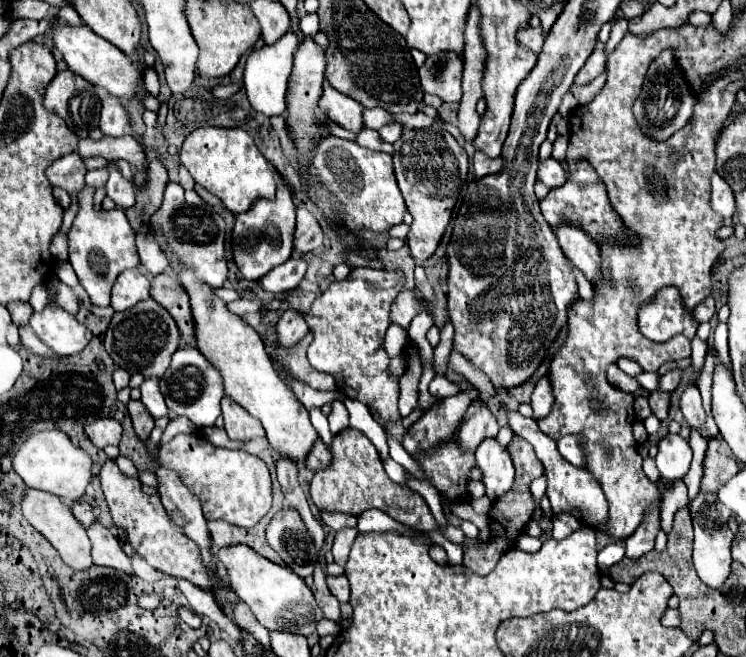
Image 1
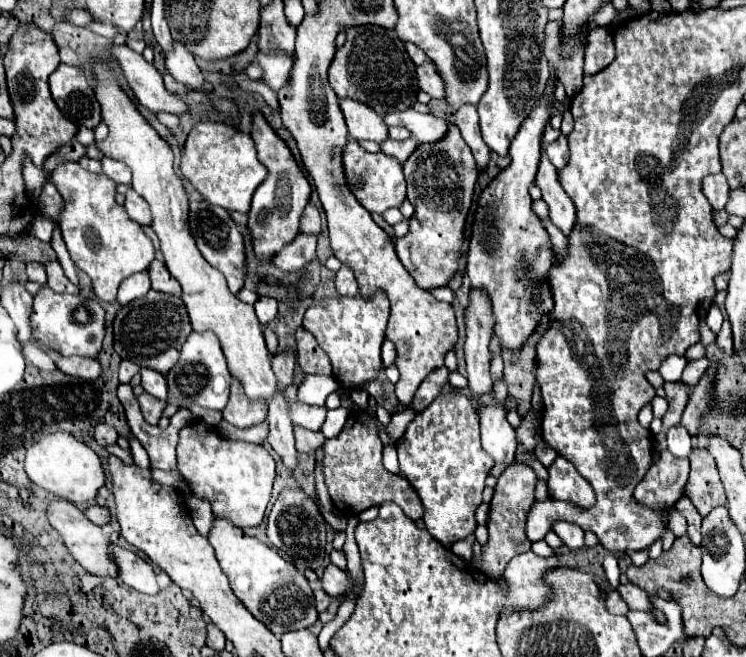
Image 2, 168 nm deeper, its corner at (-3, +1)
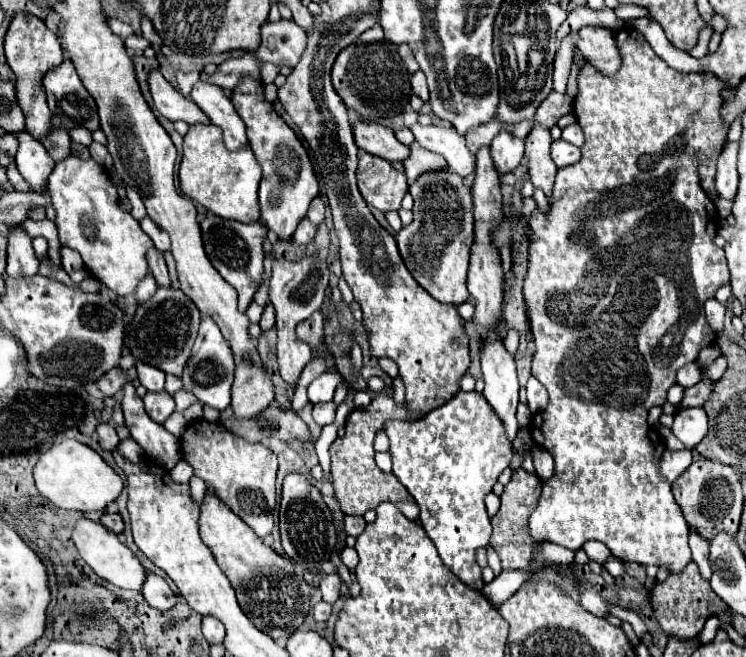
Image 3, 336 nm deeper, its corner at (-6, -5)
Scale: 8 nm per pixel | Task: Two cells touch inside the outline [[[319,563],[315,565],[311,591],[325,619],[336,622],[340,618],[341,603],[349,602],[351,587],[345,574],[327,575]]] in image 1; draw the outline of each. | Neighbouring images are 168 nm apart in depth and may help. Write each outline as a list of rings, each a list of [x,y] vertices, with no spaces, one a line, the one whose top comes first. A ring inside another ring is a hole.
[[[319,563],[315,565],[313,573],[313,585],[311,591],[314,595],[317,606],[320,608],[322,616],[325,619],[331,619],[336,622],[340,618],[340,607],[338,599],[328,590],[326,581],[326,570]]]
[[[345,574],[326,576],[328,590],[338,599],[339,603],[346,603],[350,600],[351,587]]]

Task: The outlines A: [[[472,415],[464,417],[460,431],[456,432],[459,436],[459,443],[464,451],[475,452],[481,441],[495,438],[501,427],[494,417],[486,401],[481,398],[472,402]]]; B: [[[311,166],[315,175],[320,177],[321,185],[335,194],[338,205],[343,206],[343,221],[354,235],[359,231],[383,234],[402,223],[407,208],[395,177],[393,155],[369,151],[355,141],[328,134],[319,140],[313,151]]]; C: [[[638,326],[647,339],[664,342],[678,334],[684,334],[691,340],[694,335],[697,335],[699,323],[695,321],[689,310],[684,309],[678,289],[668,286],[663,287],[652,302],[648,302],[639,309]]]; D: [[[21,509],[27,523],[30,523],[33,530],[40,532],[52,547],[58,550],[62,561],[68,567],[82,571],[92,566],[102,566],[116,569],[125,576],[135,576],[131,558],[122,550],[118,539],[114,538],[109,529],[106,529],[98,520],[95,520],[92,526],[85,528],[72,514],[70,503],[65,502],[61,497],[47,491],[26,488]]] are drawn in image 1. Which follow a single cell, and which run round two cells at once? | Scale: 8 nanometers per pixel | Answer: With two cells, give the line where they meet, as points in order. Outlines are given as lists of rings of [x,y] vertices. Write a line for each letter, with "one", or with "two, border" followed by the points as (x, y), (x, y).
A: one
B: one
C: one
D: two, border (87, 528), (86, 533), (90, 541), (90, 555), (95, 565)

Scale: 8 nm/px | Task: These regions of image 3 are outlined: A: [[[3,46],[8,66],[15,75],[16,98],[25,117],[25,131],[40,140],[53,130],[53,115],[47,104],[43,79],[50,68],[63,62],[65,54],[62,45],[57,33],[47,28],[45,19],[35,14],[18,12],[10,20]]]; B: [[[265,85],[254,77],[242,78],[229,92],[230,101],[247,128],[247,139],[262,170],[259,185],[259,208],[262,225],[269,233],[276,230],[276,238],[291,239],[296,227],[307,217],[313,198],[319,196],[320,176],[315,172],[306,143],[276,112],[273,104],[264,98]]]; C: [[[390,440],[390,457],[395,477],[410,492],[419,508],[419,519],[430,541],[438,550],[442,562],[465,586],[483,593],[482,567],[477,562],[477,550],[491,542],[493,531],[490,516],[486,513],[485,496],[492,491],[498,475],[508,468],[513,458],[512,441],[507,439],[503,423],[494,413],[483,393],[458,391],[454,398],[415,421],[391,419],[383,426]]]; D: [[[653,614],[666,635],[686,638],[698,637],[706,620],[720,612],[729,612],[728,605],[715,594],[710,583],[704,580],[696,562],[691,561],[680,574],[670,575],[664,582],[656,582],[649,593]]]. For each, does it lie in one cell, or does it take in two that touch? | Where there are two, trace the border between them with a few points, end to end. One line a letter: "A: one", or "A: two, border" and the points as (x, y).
A: one
B: one
C: one
D: one

